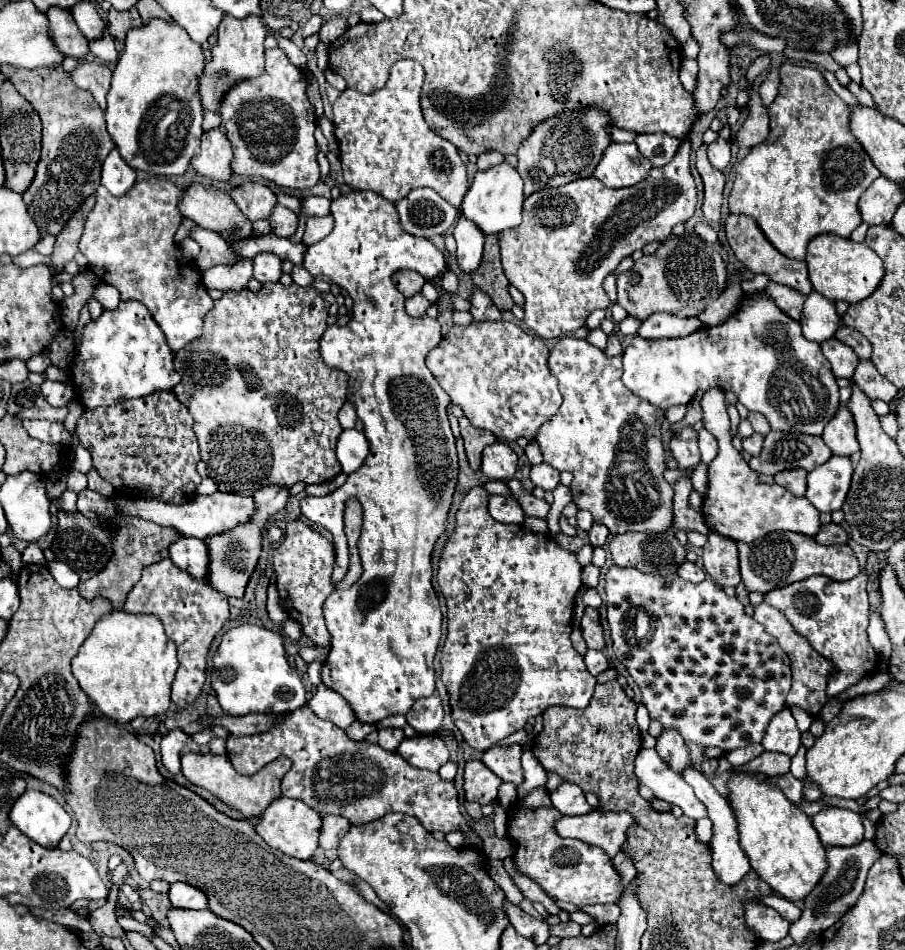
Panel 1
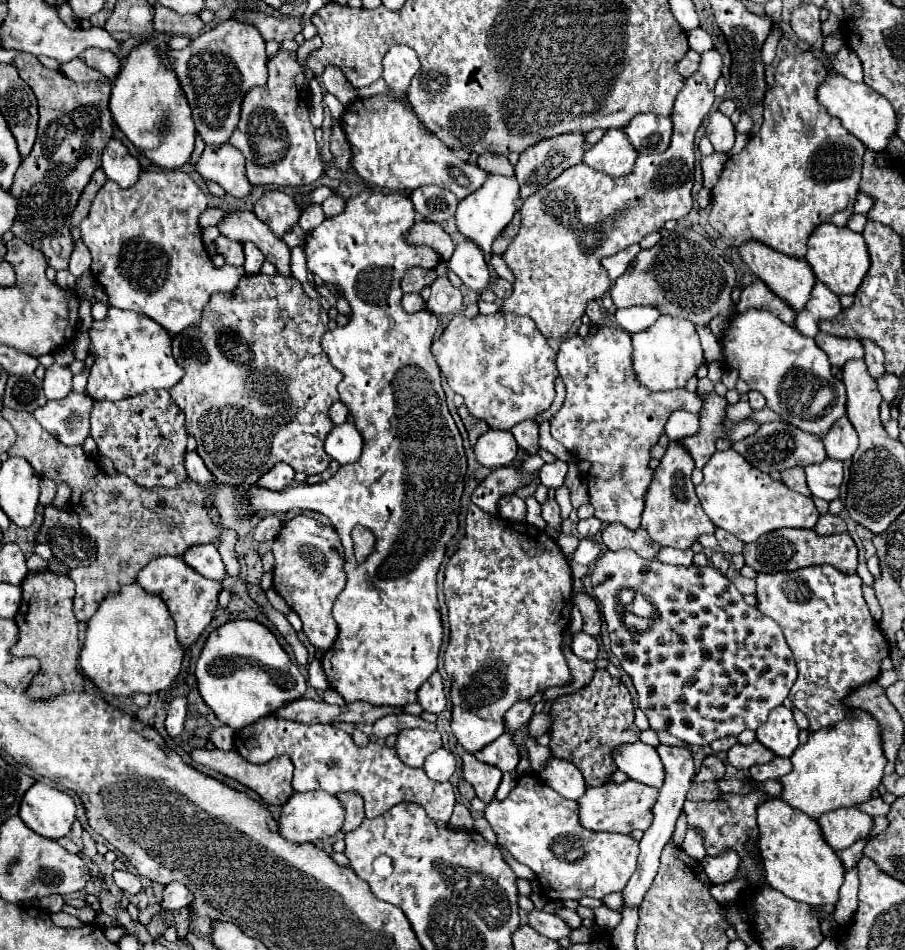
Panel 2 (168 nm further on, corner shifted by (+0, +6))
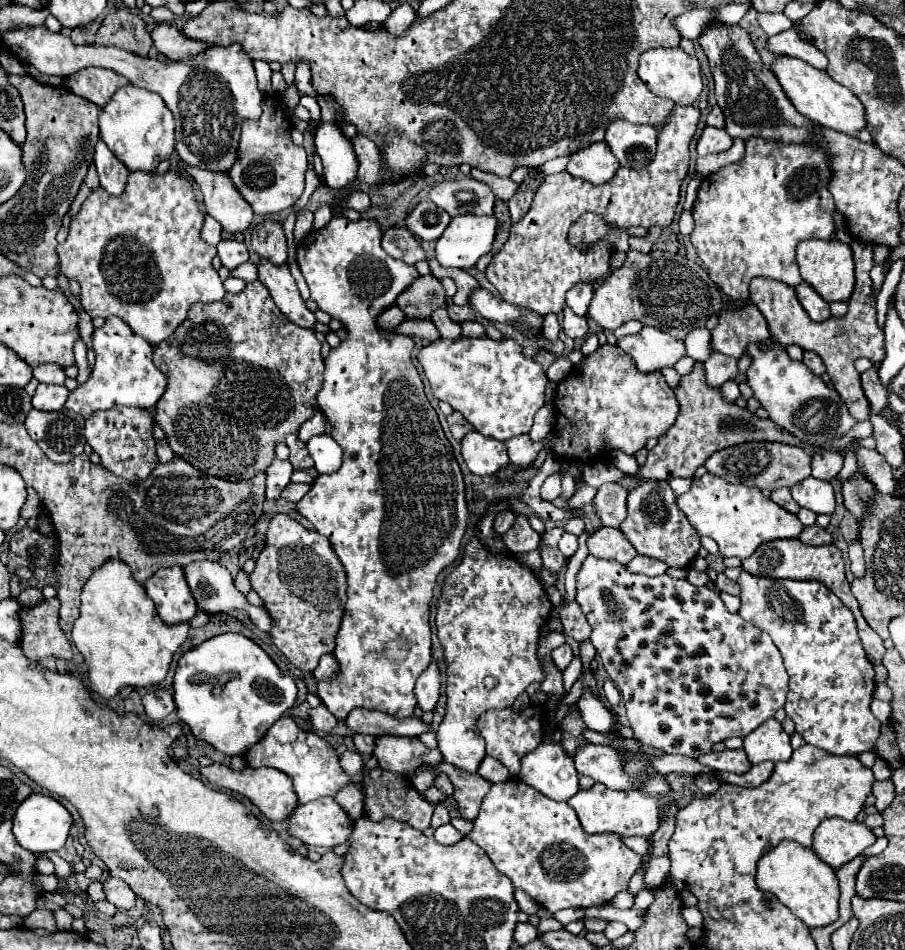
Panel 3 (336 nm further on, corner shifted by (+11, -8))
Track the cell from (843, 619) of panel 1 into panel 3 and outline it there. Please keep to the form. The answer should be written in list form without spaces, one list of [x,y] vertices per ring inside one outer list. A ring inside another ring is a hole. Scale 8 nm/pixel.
[[[742,570],[738,584],[742,588],[742,606],[738,614],[756,628],[768,632],[784,658],[784,666],[790,676],[790,692],[784,710],[786,716],[794,720],[796,732],[804,738],[804,742],[830,754],[860,754],[872,750],[880,734],[880,722],[870,710],[874,666],[858,638],[854,614],[834,592],[816,580],[772,580],[758,578]]]

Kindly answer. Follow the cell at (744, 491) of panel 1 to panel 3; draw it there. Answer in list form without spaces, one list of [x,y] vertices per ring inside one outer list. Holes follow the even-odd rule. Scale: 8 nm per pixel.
[[[704,474],[692,480],[692,488],[678,496],[678,508],[688,516],[690,524],[700,536],[712,538],[724,558],[736,556],[740,560],[748,558],[760,544],[782,538],[798,538],[804,530],[796,514],[786,512],[776,506],[770,498],[764,498],[758,488],[734,486],[716,474]]]

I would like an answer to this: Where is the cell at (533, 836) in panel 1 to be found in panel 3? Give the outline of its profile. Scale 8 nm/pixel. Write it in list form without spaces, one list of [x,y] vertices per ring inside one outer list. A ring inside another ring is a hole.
[[[518,778],[492,786],[482,800],[480,814],[474,820],[474,830],[468,838],[488,854],[494,866],[506,874],[516,888],[522,888],[552,914],[564,908],[590,908],[610,902],[618,892],[628,888],[628,882],[640,864],[640,856],[628,850],[618,834],[584,834],[576,812],[566,802],[552,802],[530,786],[524,786]]]

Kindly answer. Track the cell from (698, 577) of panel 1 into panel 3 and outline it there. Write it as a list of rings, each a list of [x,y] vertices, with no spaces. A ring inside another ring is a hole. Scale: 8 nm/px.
[[[636,556],[636,558],[628,564],[628,570],[636,572],[636,574],[646,574],[646,576],[660,576],[660,574],[666,574],[668,564],[666,564],[666,562],[660,562],[660,560],[656,560],[656,558]]]

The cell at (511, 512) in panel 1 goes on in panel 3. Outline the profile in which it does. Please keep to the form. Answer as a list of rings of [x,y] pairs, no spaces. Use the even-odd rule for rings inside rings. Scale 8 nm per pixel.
[[[502,510],[498,516],[496,516],[496,520],[494,520],[494,530],[498,532],[498,534],[504,534],[504,532],[508,532],[510,530],[510,526],[514,524],[514,512],[512,510]]]

